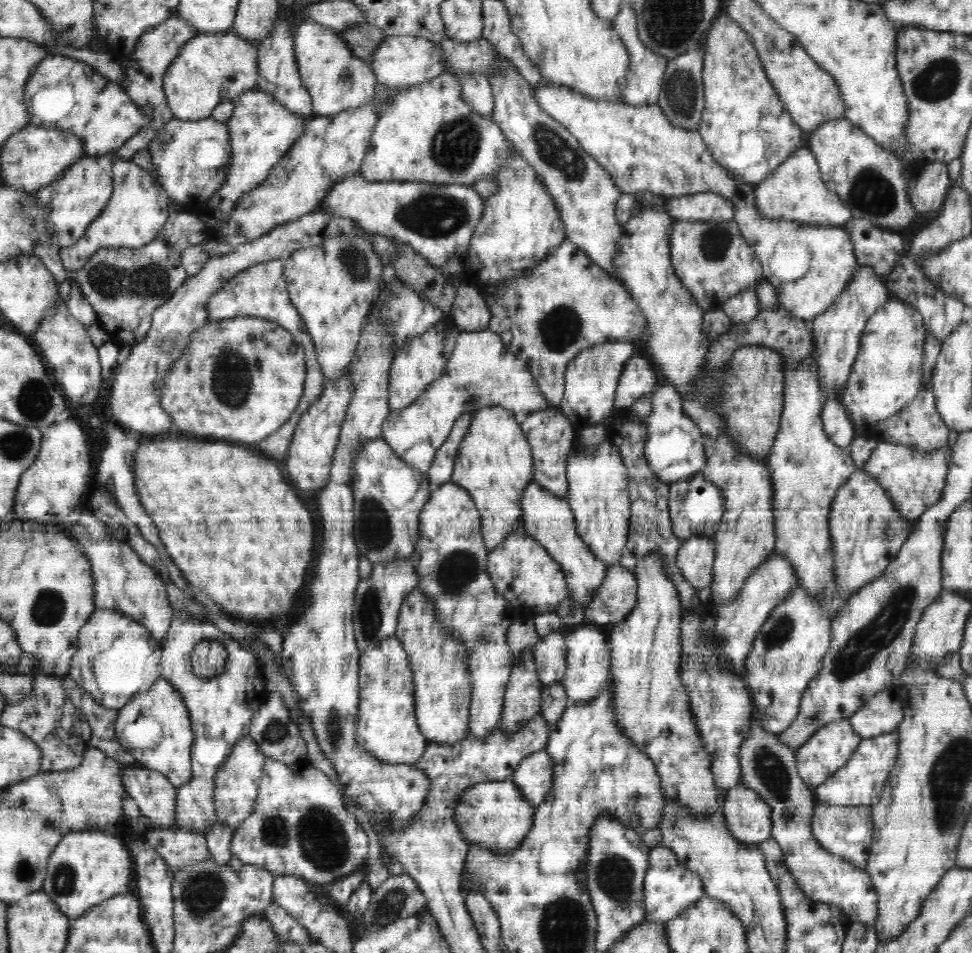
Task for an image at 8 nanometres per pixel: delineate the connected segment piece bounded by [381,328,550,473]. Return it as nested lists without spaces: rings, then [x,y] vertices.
[[[488,328],[460,331],[443,376],[432,382],[413,404],[400,410],[390,409],[381,439],[405,463],[426,473],[436,452],[451,434],[456,420],[464,413],[473,413],[486,407],[500,407],[524,418],[530,412],[550,408],[527,365],[508,349],[506,343],[504,336]]]

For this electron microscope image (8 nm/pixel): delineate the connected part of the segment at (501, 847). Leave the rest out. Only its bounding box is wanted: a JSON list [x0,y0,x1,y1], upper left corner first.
[454,779,536,854]

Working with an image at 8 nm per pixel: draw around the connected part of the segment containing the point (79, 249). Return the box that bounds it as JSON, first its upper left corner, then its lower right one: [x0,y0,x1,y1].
[59,159,171,276]

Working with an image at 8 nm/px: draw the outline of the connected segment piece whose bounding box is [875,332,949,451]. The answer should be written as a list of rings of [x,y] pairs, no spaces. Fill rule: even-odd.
[[[926,332],[923,348],[923,387],[918,392],[917,398],[912,400],[906,408],[902,408],[895,415],[889,416],[886,420],[881,420],[882,422],[876,425],[875,440],[878,443],[890,442],[908,447],[918,447],[922,451],[935,451],[947,444],[949,429],[936,410],[932,385],[934,368],[938,360],[938,355],[940,354],[941,343],[934,335]]]

